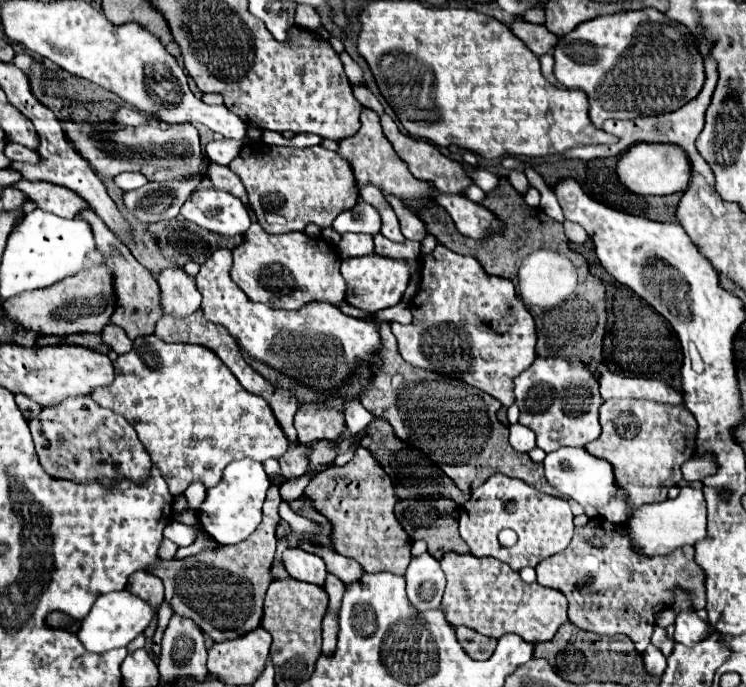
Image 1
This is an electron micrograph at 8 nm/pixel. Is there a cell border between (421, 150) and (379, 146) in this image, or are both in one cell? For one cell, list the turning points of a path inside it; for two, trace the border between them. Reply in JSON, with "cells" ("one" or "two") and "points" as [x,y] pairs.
{"cells":"two","points":[[380,119],[383,133],[393,146],[397,157],[407,163],[409,171],[415,178]]}

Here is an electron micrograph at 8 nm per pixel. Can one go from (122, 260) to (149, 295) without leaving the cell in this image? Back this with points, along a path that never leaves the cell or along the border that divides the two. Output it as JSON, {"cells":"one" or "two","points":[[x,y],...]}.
{"cells":"one","points":[[132,270]]}

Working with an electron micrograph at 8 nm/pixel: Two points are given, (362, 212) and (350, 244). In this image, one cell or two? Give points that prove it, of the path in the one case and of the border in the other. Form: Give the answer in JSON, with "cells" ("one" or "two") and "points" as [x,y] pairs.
{"cells":"two","points":[[342,236],[344,234],[347,234],[348,232],[352,232],[352,234],[360,233],[373,236]]}

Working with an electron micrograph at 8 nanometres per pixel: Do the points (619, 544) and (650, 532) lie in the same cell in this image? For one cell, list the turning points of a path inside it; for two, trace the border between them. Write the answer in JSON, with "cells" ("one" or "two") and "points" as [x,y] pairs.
{"cells":"two","points":[[625,525],[628,527],[629,537],[636,550],[640,554],[645,554],[648,558],[654,558],[655,555],[666,555],[668,552],[688,545]]}

